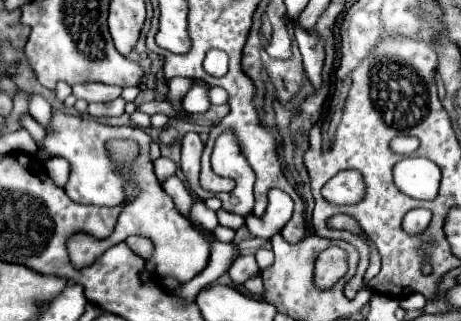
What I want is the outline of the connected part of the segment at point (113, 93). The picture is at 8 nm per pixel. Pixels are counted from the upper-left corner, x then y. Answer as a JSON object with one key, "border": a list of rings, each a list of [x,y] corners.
{"border":[[[91,82],[91,84],[77,84],[73,88],[73,96],[77,100],[85,100],[85,102],[109,102],[119,98],[121,88],[119,86],[107,86],[107,84],[99,84],[99,82]]]}

